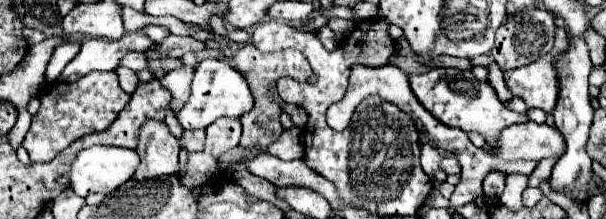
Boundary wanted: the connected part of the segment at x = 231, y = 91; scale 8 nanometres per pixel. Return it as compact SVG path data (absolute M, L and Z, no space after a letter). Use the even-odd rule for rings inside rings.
M202 60L192 80L190 102L176 114L176 118L184 130L198 130L210 126L222 116L240 118L252 106L254 106L254 96L250 92L250 86L236 68L232 68L226 60Z

